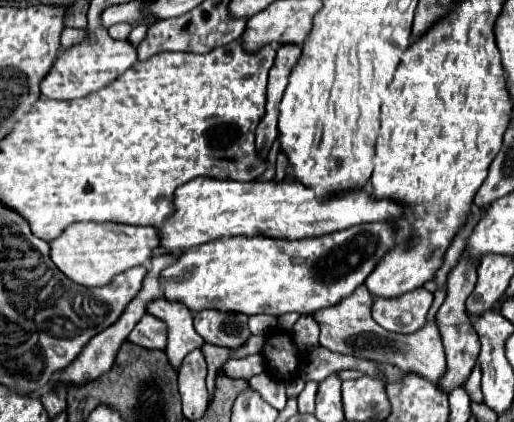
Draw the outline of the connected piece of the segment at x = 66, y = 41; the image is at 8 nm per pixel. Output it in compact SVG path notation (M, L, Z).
M65 27L65 30L63 30L63 36L61 36L61 50L69 48L69 46L71 46L71 44L75 44L75 42L81 42L81 38L85 38L86 35L86 29Z

